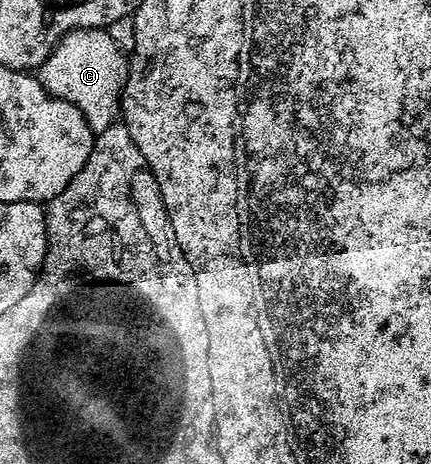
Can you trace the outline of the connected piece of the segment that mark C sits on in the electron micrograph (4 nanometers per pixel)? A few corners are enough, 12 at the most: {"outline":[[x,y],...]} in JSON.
{"outline":[[104,28],[72,30],[38,67],[93,135],[117,121],[130,65]]}

